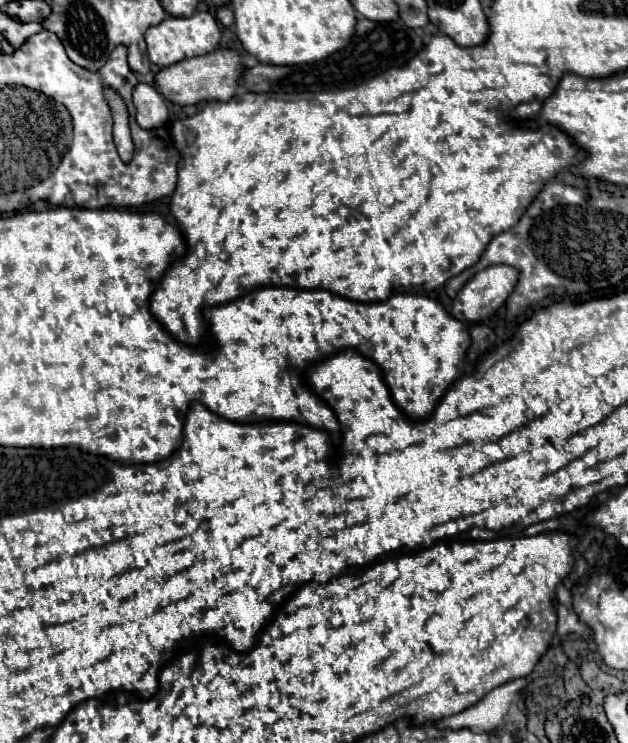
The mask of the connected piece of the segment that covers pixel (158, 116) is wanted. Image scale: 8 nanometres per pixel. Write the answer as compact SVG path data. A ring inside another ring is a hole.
M140 81L134 87L134 105L136 105L136 121L144 129L154 129L168 123L168 107L158 89L150 83Z

